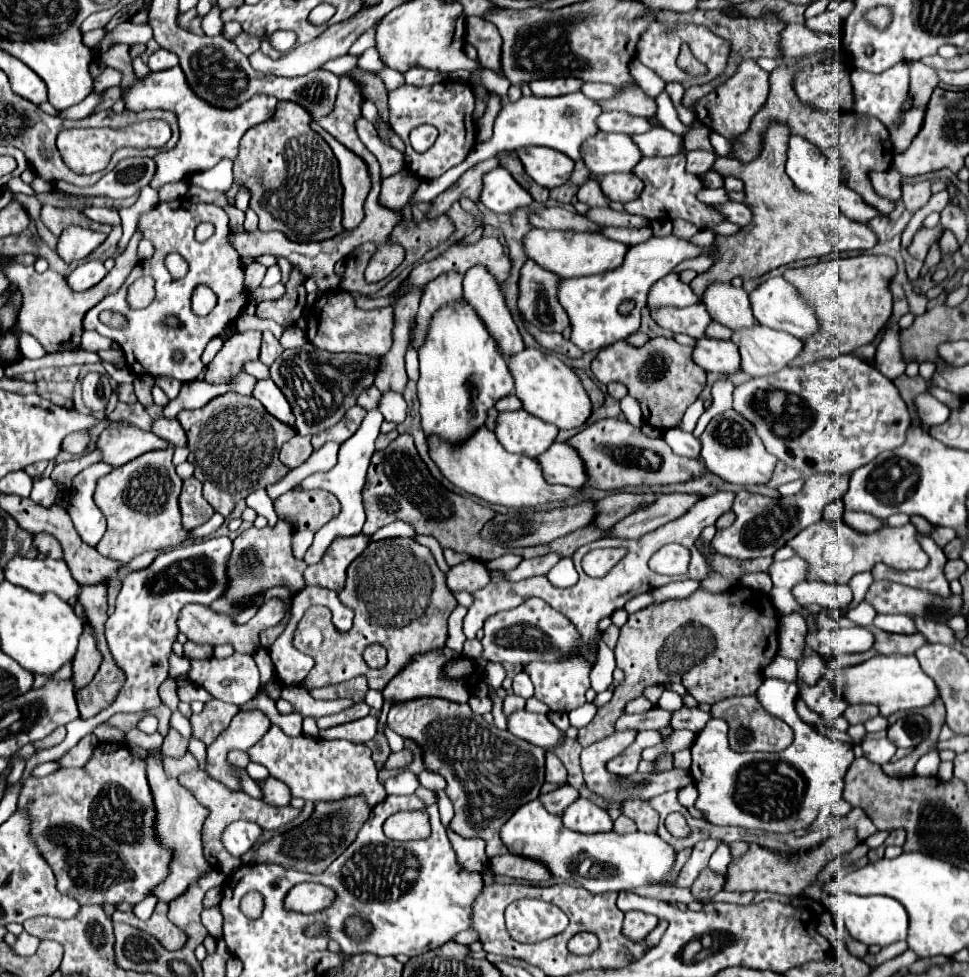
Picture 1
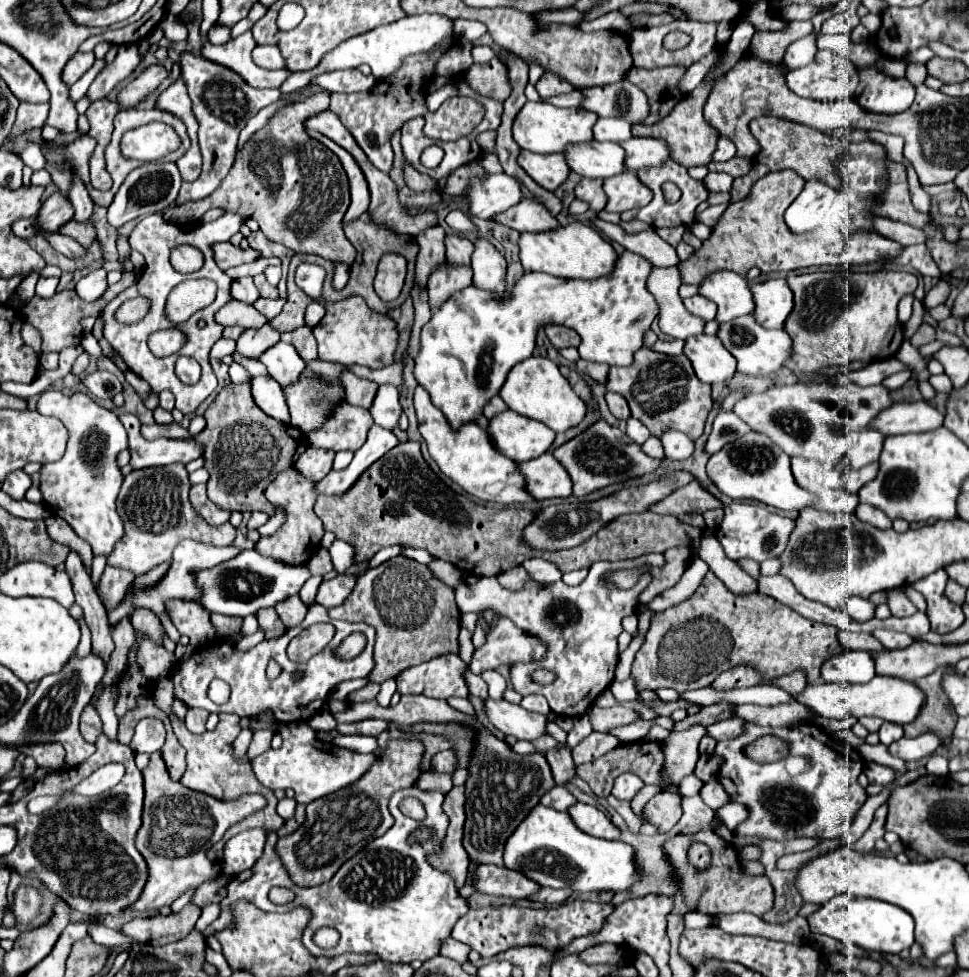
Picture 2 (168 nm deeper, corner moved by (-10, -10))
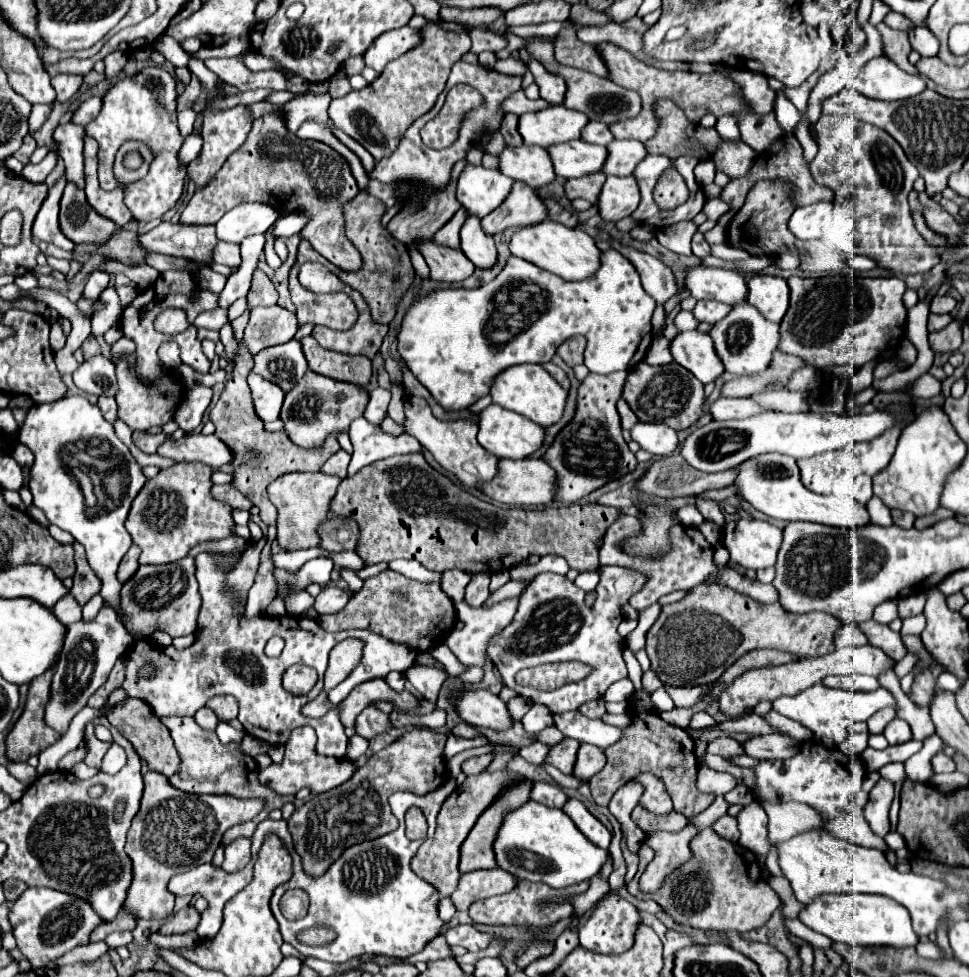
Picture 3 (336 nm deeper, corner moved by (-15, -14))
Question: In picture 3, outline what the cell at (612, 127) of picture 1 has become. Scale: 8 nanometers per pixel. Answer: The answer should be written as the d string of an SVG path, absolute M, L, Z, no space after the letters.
M590 120L586 126L584 126L584 132L582 132L582 140L588 142L588 144L598 144L598 146L606 146L610 144L610 140L614 140L610 128L604 124L604 122L598 122L598 120Z

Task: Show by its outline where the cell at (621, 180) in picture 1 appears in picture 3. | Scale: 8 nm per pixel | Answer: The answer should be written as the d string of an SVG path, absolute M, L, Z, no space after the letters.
M608 176L596 200L598 214L608 222L630 216L636 210L636 204L640 204L640 190L632 176Z

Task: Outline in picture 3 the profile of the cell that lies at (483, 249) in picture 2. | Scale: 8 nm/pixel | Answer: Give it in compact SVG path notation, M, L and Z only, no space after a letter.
M468 216L460 230L460 242L462 242L462 252L466 254L468 260L472 260L478 268L492 268L496 264L496 246L494 238L488 236L482 226L480 218Z

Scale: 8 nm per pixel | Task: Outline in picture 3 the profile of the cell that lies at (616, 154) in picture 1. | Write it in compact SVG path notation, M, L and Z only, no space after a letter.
M572 140L568 144L554 144L552 148L546 148L546 152L552 160L556 176L566 178L566 180L600 172L608 154L604 146L586 144L584 140Z

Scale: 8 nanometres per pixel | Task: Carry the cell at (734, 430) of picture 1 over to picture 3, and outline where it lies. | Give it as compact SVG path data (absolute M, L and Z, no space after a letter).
M762 454L754 460L740 464L736 484L740 488L740 496L770 518L788 522L816 522L834 528L864 528L864 524L870 524L870 516L864 504L858 504L856 500L842 500L836 496L820 496L804 488L804 484L800 482L796 460L784 454Z

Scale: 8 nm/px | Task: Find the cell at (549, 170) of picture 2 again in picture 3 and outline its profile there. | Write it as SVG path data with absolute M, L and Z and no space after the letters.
M526 144L516 148L504 146L504 150L498 154L498 170L504 176L512 180L522 180L532 188L546 186L556 178L548 152L544 148Z

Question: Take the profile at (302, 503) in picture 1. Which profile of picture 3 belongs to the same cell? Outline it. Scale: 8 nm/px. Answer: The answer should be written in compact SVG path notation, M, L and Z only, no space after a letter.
M422 454L390 456L384 460L376 460L376 464L364 466L360 472L356 472L356 476L348 476L346 480L342 480L342 484L338 486L338 494L330 504L330 510L336 514L354 516L362 534L356 552L360 558L366 560L368 566L396 558L408 558L418 560L424 568L432 572L458 568L472 574L514 568L530 554L538 556L558 554L568 560L570 568L576 568L580 572L594 570L598 568L596 542L604 536L608 526L620 516L616 508L602 504L570 504L570 506L552 506L544 510L518 510L518 508L508 510L502 506L494 506L460 490L444 474L436 472L424 460Z

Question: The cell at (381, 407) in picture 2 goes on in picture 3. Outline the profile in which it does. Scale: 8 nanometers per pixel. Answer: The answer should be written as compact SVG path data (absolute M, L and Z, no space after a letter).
M382 388L372 390L366 410L364 410L364 418L368 418L372 424L378 426L382 422L382 418L386 416L388 402L390 402L390 390L382 390Z

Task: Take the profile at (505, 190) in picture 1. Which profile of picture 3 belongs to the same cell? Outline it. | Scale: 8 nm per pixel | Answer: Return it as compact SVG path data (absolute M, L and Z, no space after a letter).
M466 164L458 178L458 202L468 210L468 214L484 218L494 208L498 208L512 188L512 180L500 170L490 170L474 164Z

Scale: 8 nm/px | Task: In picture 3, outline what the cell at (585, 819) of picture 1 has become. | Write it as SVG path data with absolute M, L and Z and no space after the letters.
M570 798L570 800L564 804L562 810L572 818L572 822L578 826L578 830L580 830L592 844L596 844L598 848L608 848L608 846L610 846L612 836L610 836L608 828L606 828L600 820L596 820L596 818L586 810L586 806L584 806L580 800Z

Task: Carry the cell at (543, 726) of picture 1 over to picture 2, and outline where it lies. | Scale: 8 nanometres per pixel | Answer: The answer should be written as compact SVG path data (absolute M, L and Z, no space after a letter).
M487 700L485 702L489 720L503 734L515 736L517 740L535 742L537 738L547 736L547 716L527 712L521 706L515 706L507 700Z

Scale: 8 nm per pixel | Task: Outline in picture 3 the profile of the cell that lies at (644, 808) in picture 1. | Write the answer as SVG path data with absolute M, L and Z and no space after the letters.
M648 772L638 776L638 782L644 786L644 794L640 796L640 806L644 806L652 814L668 814L672 812L672 800L664 788L664 782Z

